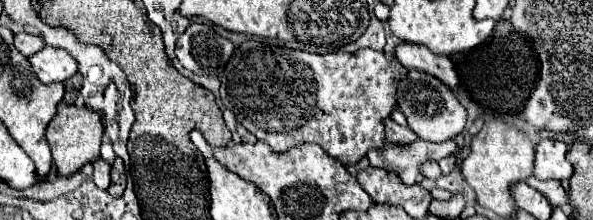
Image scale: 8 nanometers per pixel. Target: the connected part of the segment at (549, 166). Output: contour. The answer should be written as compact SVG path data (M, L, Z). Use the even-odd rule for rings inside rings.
M542 139L536 147L534 175L538 179L570 179L572 165L566 159L566 143Z

